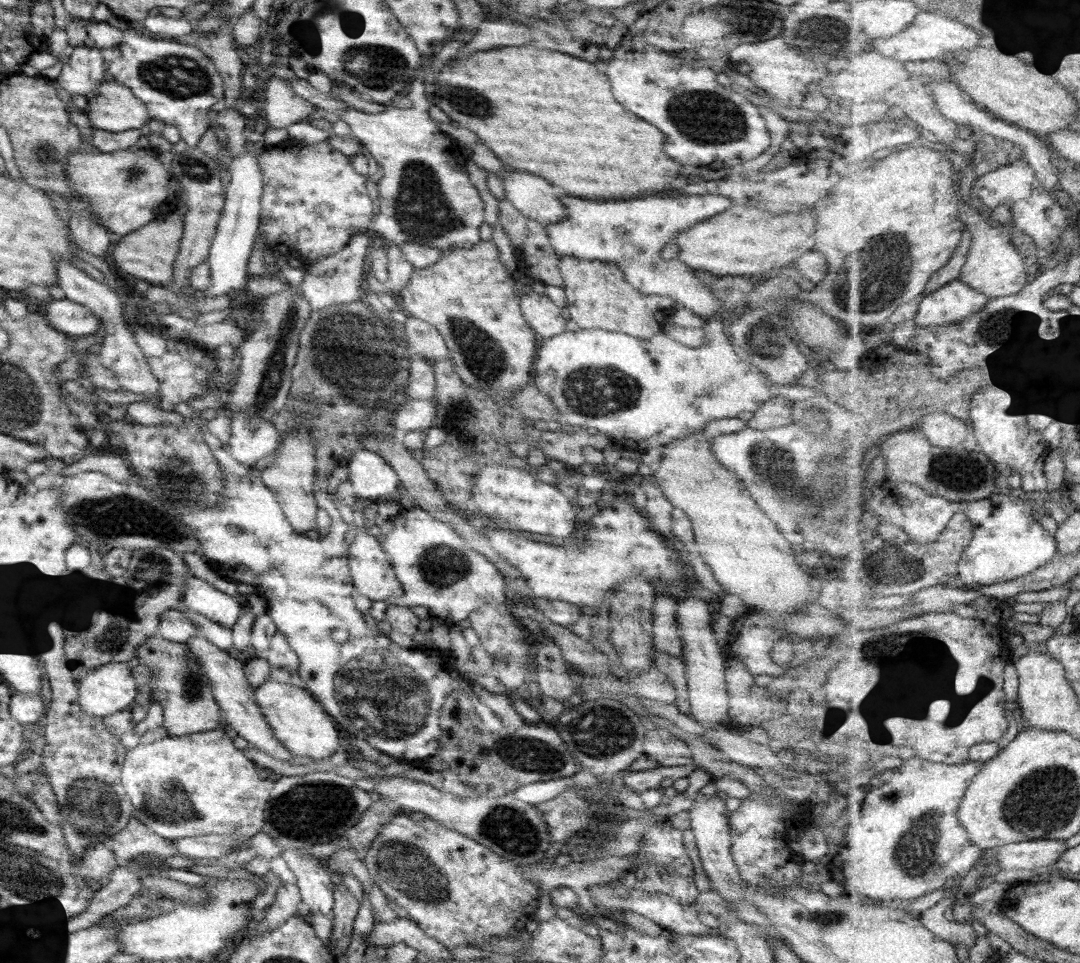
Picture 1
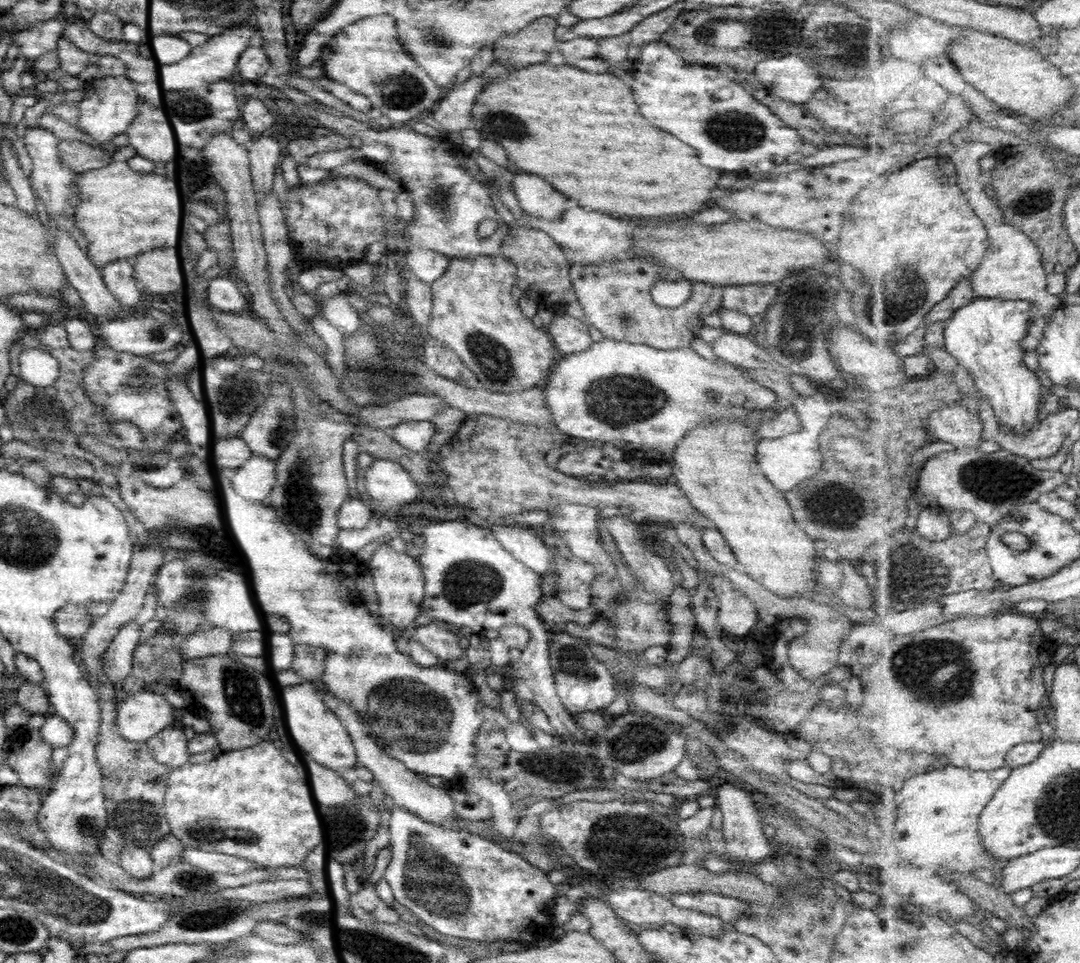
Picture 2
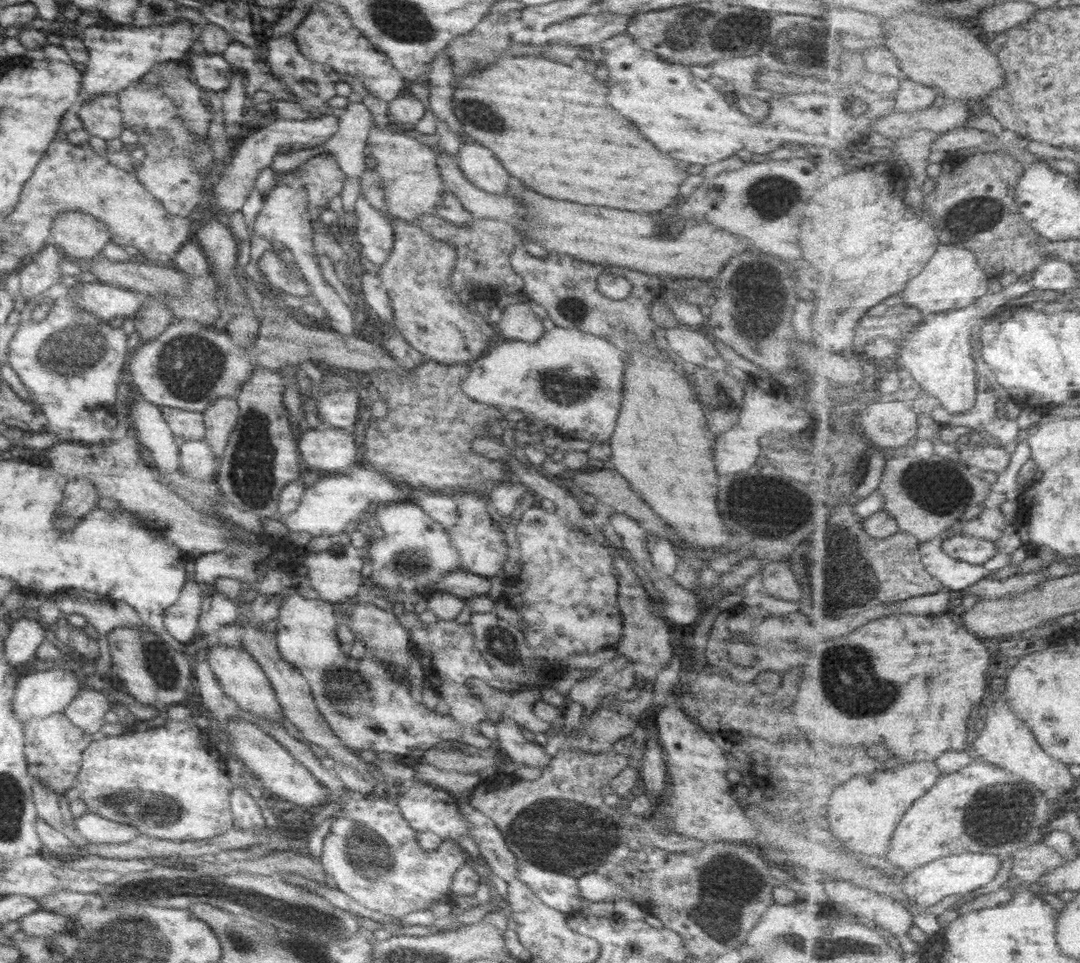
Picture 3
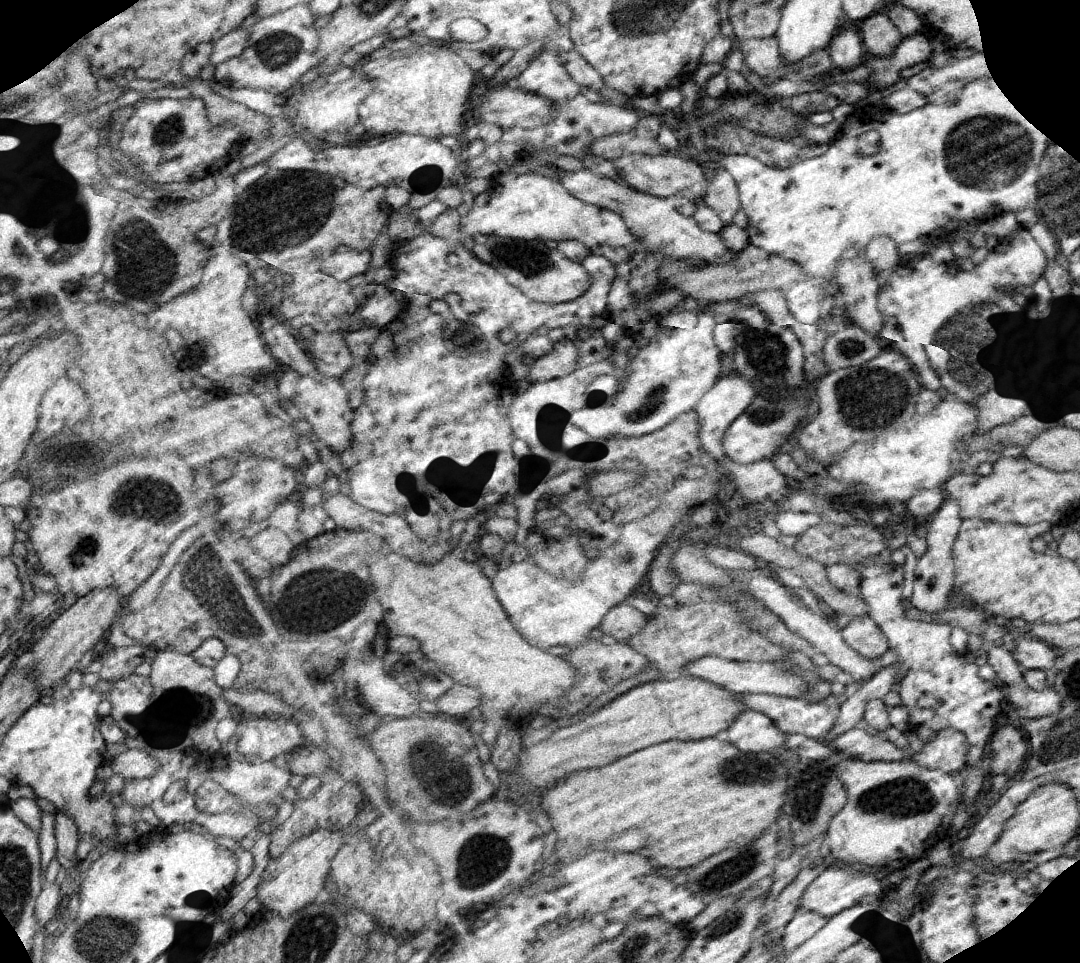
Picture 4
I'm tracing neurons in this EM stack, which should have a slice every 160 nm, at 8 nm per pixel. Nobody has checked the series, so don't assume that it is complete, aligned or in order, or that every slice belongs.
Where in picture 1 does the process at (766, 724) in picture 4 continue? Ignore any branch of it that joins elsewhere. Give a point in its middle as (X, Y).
(533, 198)

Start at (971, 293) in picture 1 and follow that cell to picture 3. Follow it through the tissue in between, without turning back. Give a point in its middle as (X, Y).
(939, 354)

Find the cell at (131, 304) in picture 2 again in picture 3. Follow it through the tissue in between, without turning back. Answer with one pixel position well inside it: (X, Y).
(42, 273)

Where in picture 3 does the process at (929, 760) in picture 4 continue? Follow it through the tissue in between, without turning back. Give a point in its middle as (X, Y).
(325, 38)

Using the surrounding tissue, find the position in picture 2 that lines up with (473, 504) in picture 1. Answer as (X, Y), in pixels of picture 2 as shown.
(500, 518)

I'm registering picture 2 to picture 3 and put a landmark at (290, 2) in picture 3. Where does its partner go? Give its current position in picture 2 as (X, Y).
(323, 29)

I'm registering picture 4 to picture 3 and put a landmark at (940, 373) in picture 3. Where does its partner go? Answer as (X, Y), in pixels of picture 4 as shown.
(247, 811)

